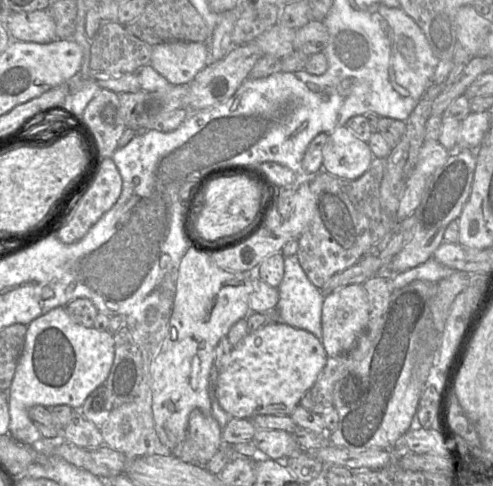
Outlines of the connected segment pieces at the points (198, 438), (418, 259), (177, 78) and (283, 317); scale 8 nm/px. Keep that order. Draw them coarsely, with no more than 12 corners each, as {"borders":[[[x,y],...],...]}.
{"borders":[[[199,409],[189,414],[187,435],[205,466],[223,445],[222,429]],[[456,149],[427,182],[412,236],[388,269],[418,266],[470,197],[477,149]],[[168,41],[148,65],[171,85],[207,65],[206,43]],[[284,257],[279,321],[322,341],[325,294]]]}

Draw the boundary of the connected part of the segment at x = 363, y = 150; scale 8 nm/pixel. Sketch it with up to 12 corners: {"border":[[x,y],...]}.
{"border":[[346,126],[329,133],[322,171],[361,177],[374,158]]}

